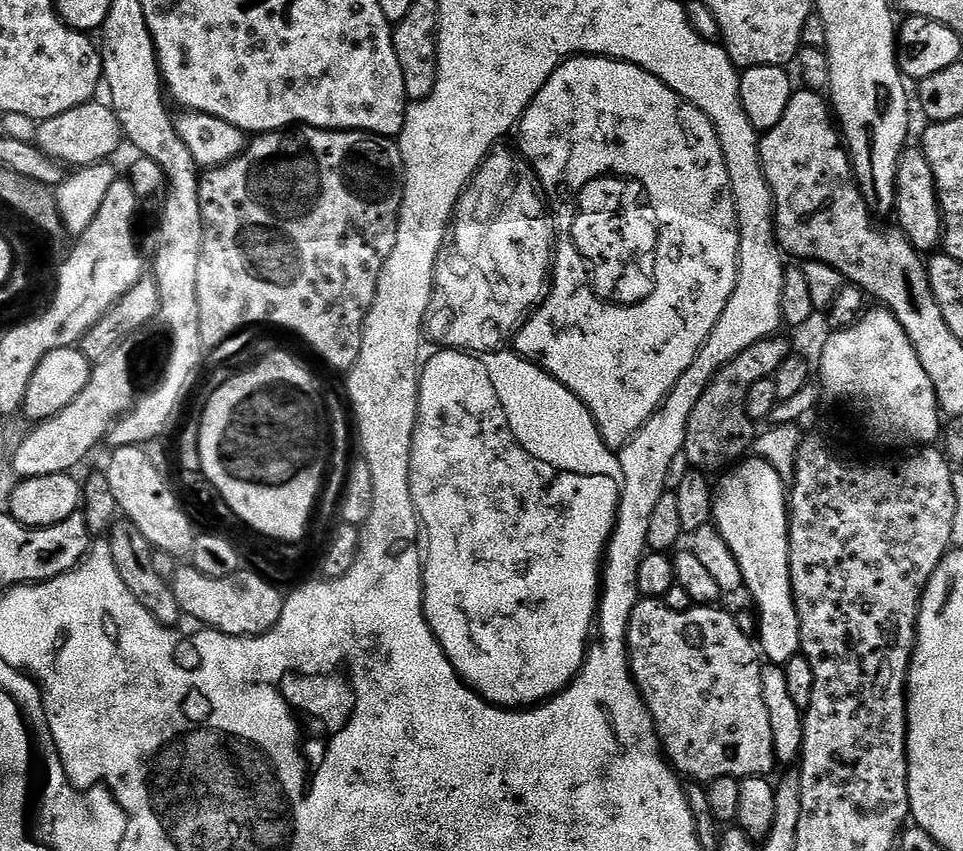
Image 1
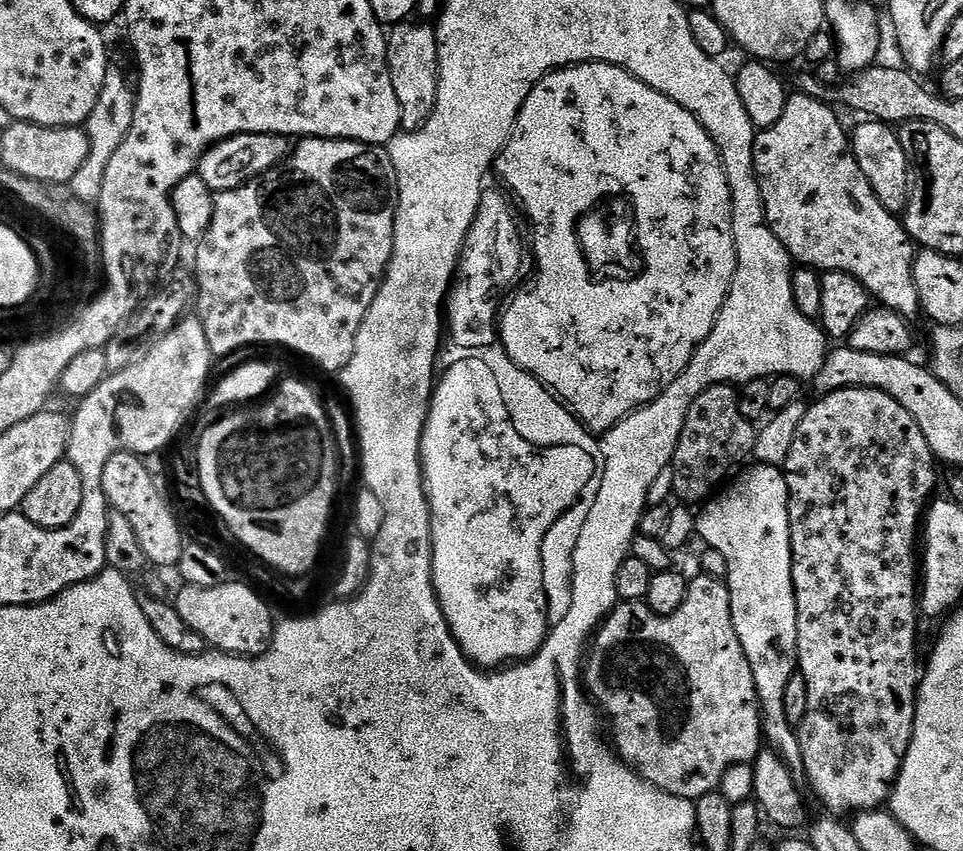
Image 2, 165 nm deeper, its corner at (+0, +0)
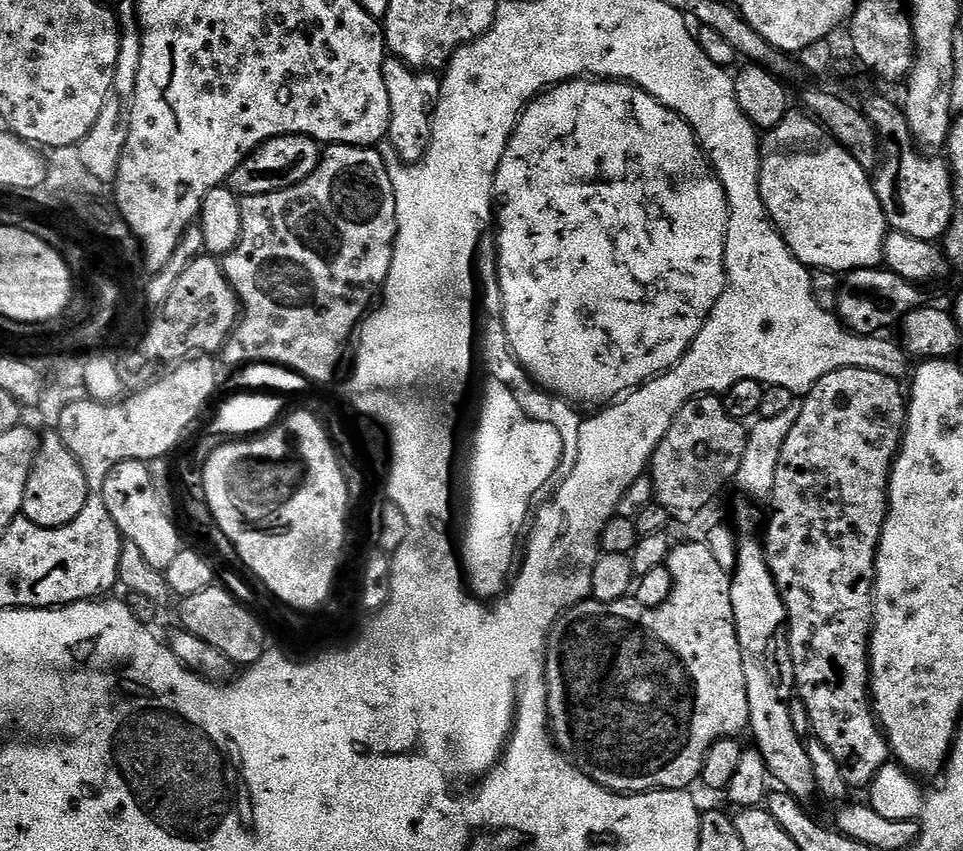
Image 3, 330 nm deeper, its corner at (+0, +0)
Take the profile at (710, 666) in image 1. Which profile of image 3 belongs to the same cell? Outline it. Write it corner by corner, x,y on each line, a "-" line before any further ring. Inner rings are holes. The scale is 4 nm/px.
688,540
671,549
666,561
666,573
672,579
672,589
668,597
657,608
647,608
644,604
635,604
632,598
603,604
591,598
582,604
569,608
554,622
548,636
548,653
544,656
546,674
546,698
548,699
548,726
555,747
567,756
580,771
612,792
625,794
643,794
663,790
679,792
691,789
692,783
700,780
700,771
704,765
710,746
719,740
739,737
740,731
748,728
750,718
750,698
746,694
746,670
742,666
742,646
738,642
738,630
734,622
732,605
732,577
710,554
707,543

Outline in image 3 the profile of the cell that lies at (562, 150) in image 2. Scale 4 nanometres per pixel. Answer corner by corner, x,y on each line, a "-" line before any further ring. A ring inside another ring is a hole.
577,78
566,80
557,84
536,97
527,108
520,114
520,120
516,123
516,129
508,140
506,150
502,154
502,162
496,171
494,186
492,187
492,198
494,201
494,224
500,227
500,233
496,236
496,252
500,257
494,260
494,267
500,271
500,289
504,299
504,325
506,326
506,338
510,342
512,352
518,358
520,365
528,371
529,376
550,392
556,392
561,396
576,396
576,400
604,400
607,404
611,396
616,396
620,388
631,392
640,387
641,384
659,376
661,372
673,368
677,362
686,354
686,350
694,342
694,338
702,330
702,326
708,320
709,314
714,310
718,298
728,285
728,270
724,267
724,235
728,229
728,199
724,193
722,182
712,171
700,143
696,140
696,132
680,117
674,110
662,106
658,98
646,94
646,90
637,88
635,84
621,82
618,80
605,80
603,78

